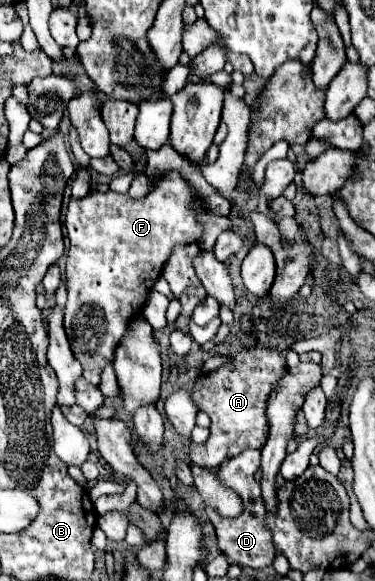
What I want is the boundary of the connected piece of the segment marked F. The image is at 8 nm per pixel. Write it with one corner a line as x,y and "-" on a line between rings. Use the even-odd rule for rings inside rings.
178,171
156,177
152,191
142,199
114,191
92,191
88,197
68,203
70,249
66,259
68,301
64,329
88,383
100,383
102,367
114,357
114,349
124,337
132,315
142,311
172,249
200,241
204,227
196,217
198,209
204,209
202,199

